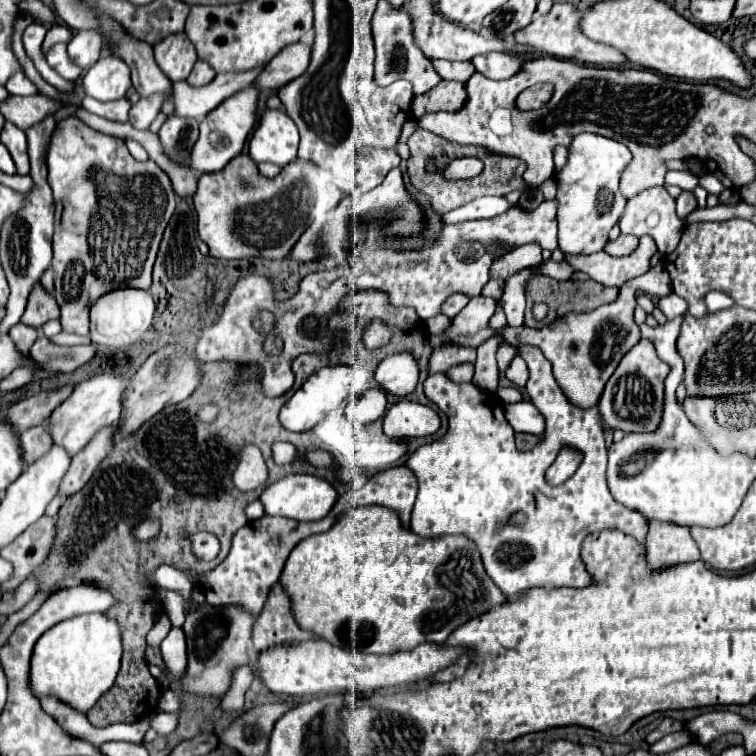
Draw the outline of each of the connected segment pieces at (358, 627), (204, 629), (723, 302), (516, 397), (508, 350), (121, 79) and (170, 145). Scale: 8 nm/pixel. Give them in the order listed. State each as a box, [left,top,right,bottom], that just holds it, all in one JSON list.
[[280,504,508,654],[182,604,256,696],[704,292,734,312],[498,388,522,404],[496,344,516,372],[82,56,132,102],[158,116,198,166]]

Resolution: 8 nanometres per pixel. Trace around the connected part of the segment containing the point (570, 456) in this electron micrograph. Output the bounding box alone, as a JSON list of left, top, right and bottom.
[546,446,582,484]

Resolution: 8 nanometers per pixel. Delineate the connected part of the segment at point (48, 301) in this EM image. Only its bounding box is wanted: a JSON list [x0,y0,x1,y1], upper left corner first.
[22,284,60,328]

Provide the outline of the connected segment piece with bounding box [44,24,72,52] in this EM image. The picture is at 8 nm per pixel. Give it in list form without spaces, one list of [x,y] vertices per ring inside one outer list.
[[[54,24],[54,26],[48,30],[46,38],[44,38],[44,52],[46,52],[52,44],[56,44],[56,42],[70,42],[70,38],[72,38],[72,30],[70,30],[68,26],[64,26],[64,24]]]

